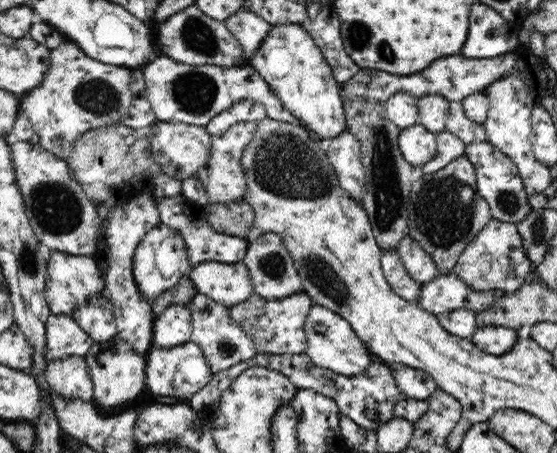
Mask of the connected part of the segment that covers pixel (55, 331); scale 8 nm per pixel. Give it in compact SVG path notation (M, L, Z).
M50 314L44 324L45 353L43 353L43 358L47 361L83 356L94 342L75 324L75 320L70 315Z

